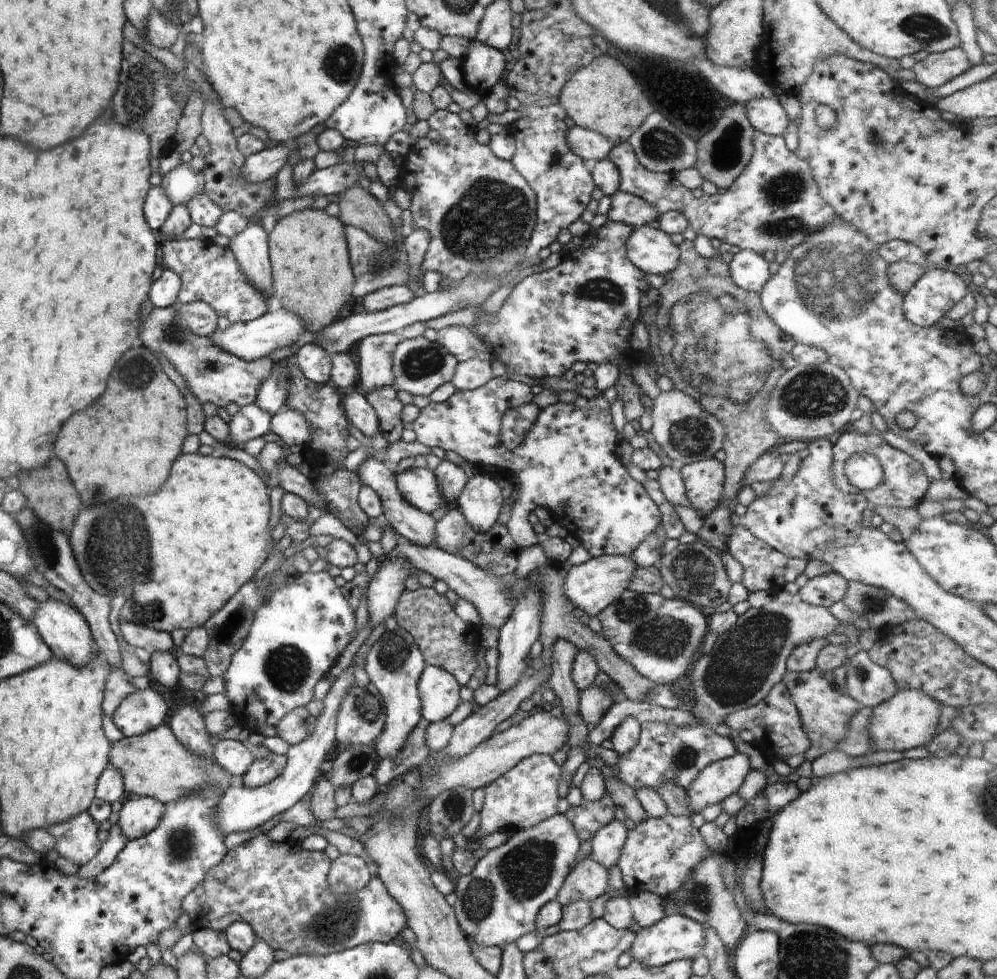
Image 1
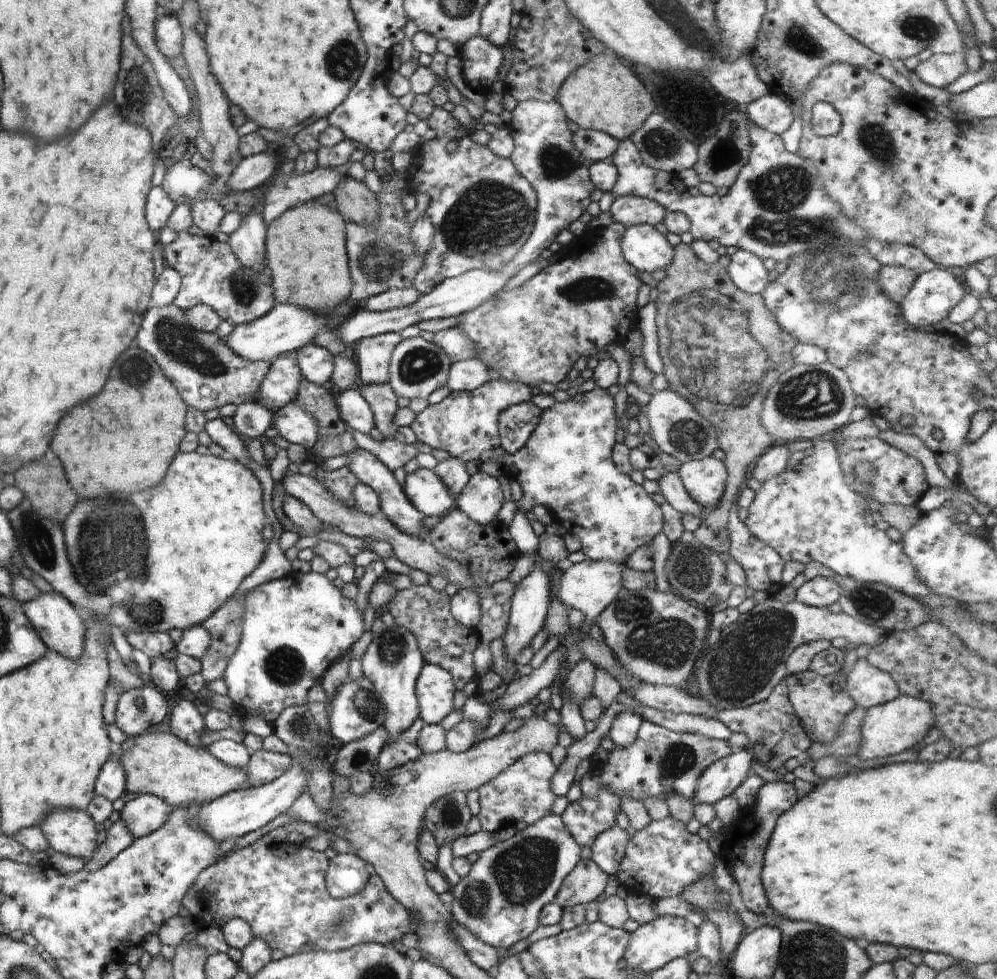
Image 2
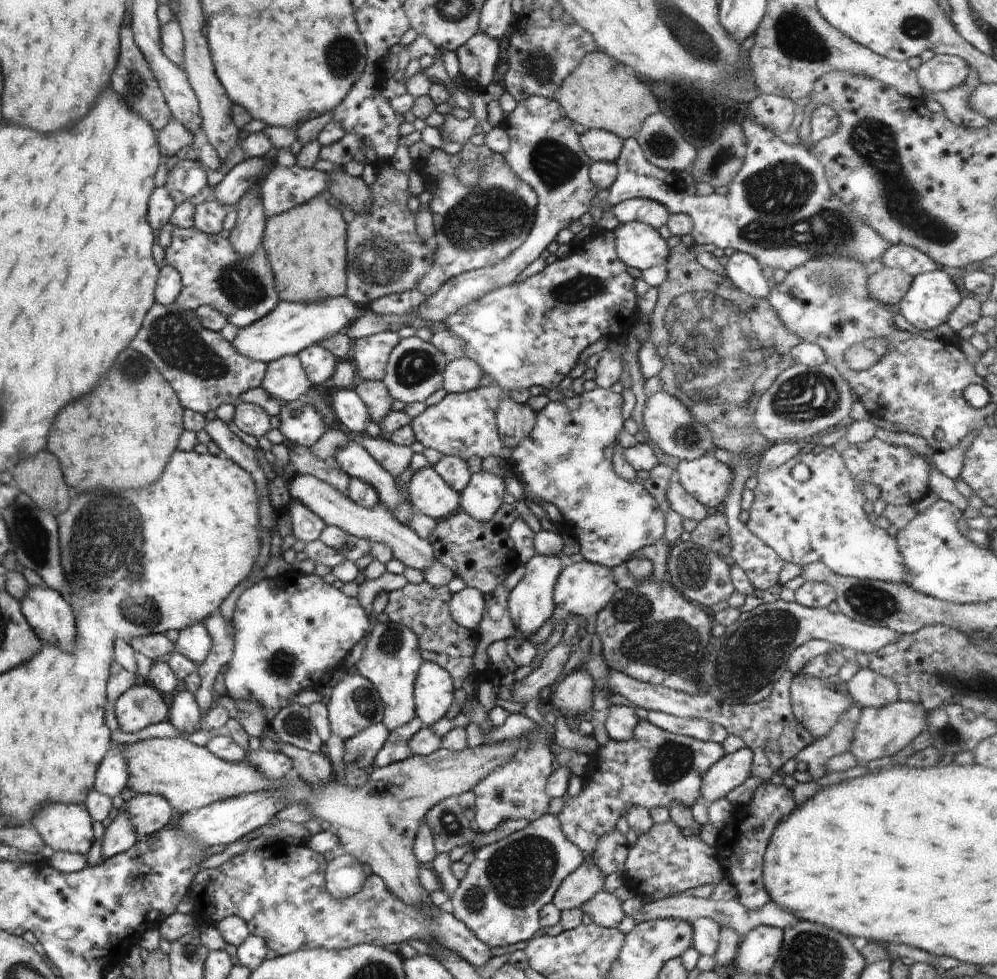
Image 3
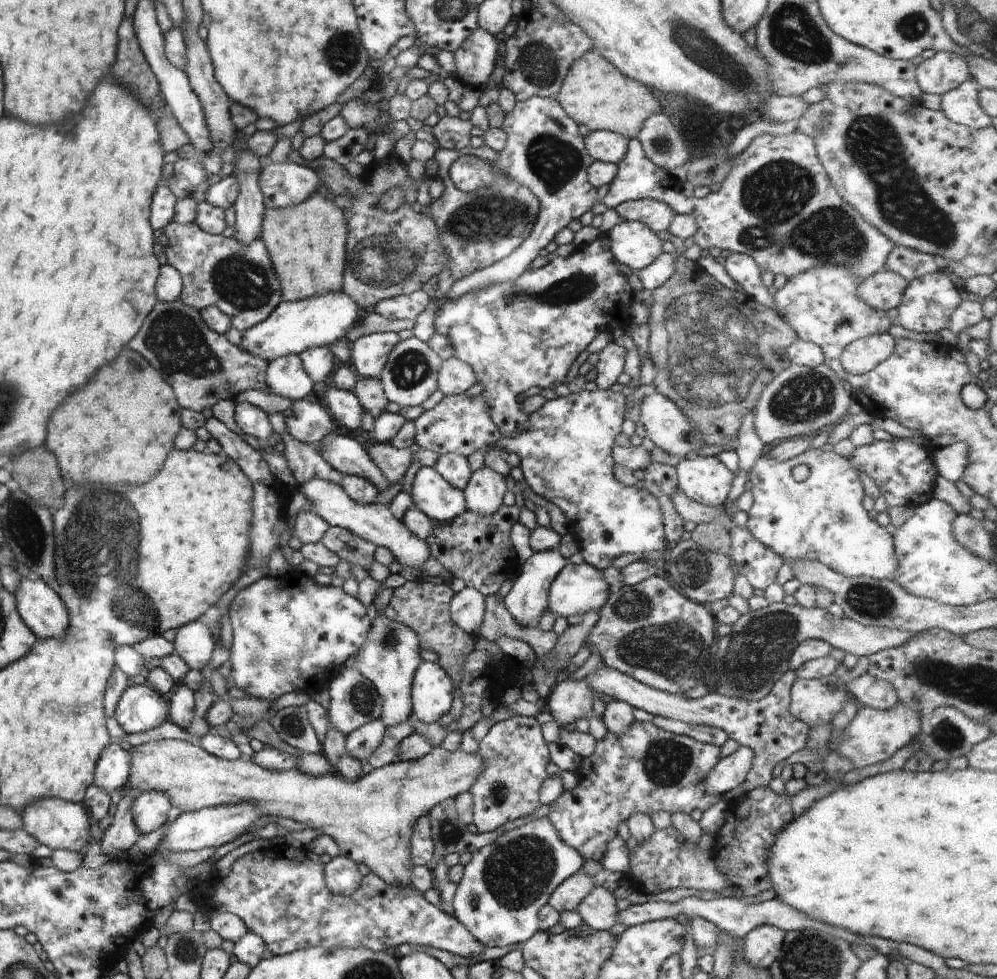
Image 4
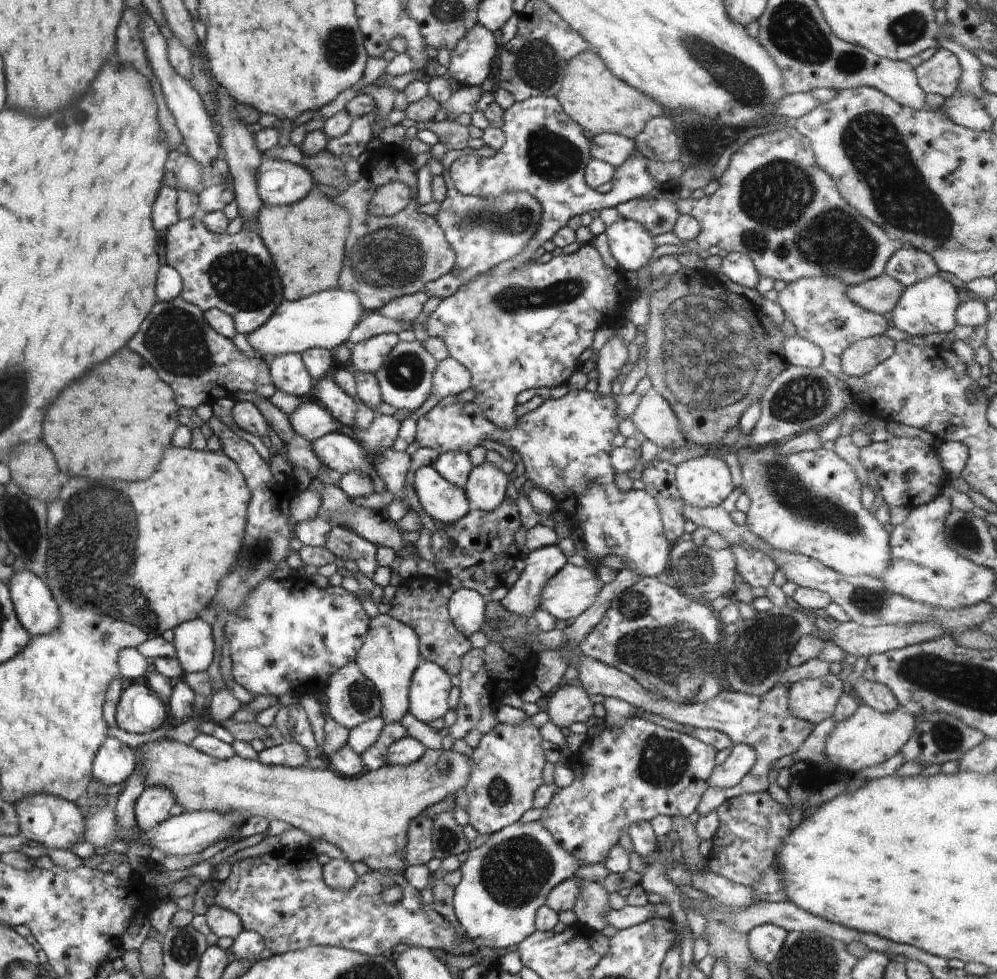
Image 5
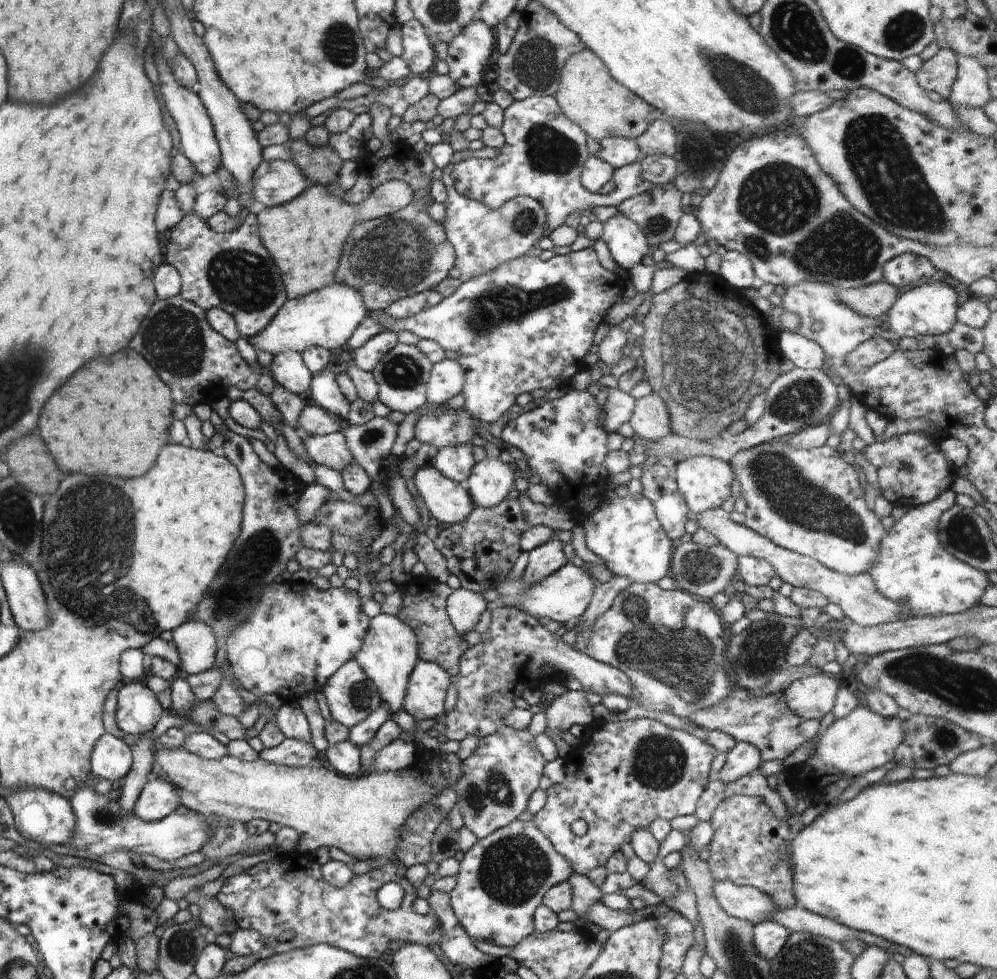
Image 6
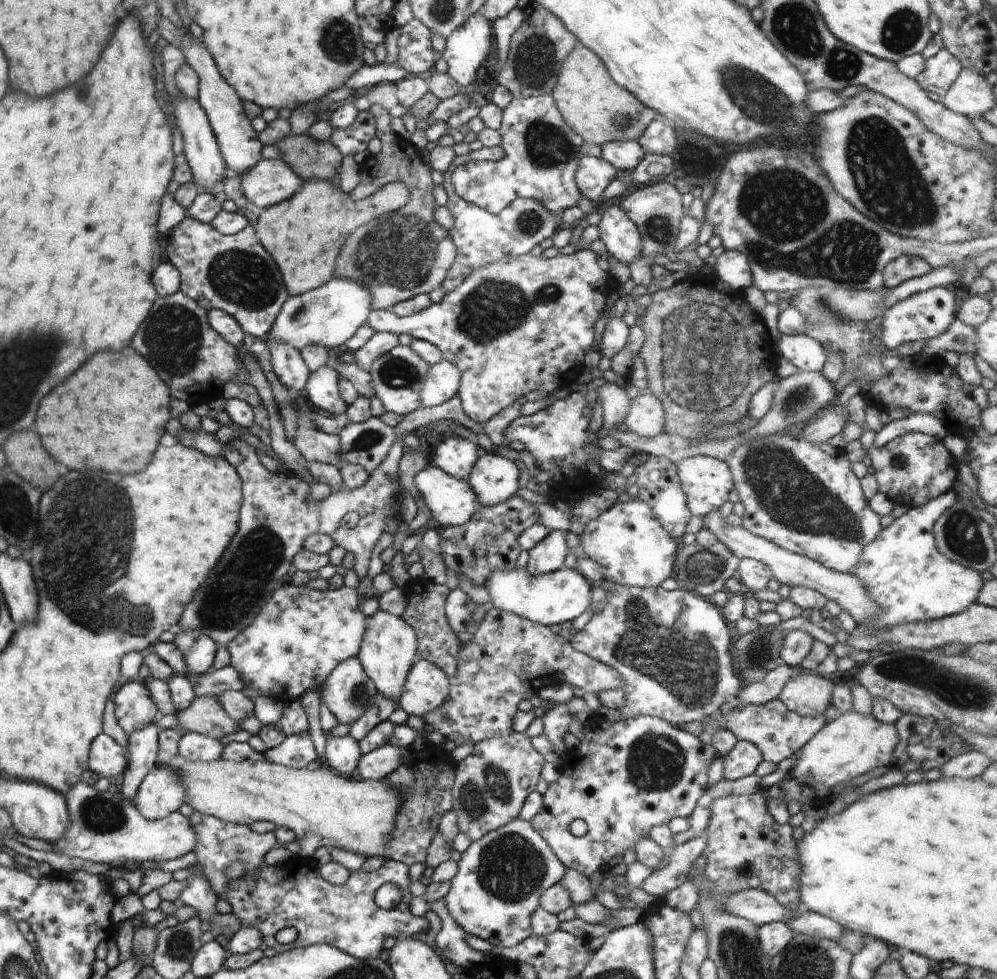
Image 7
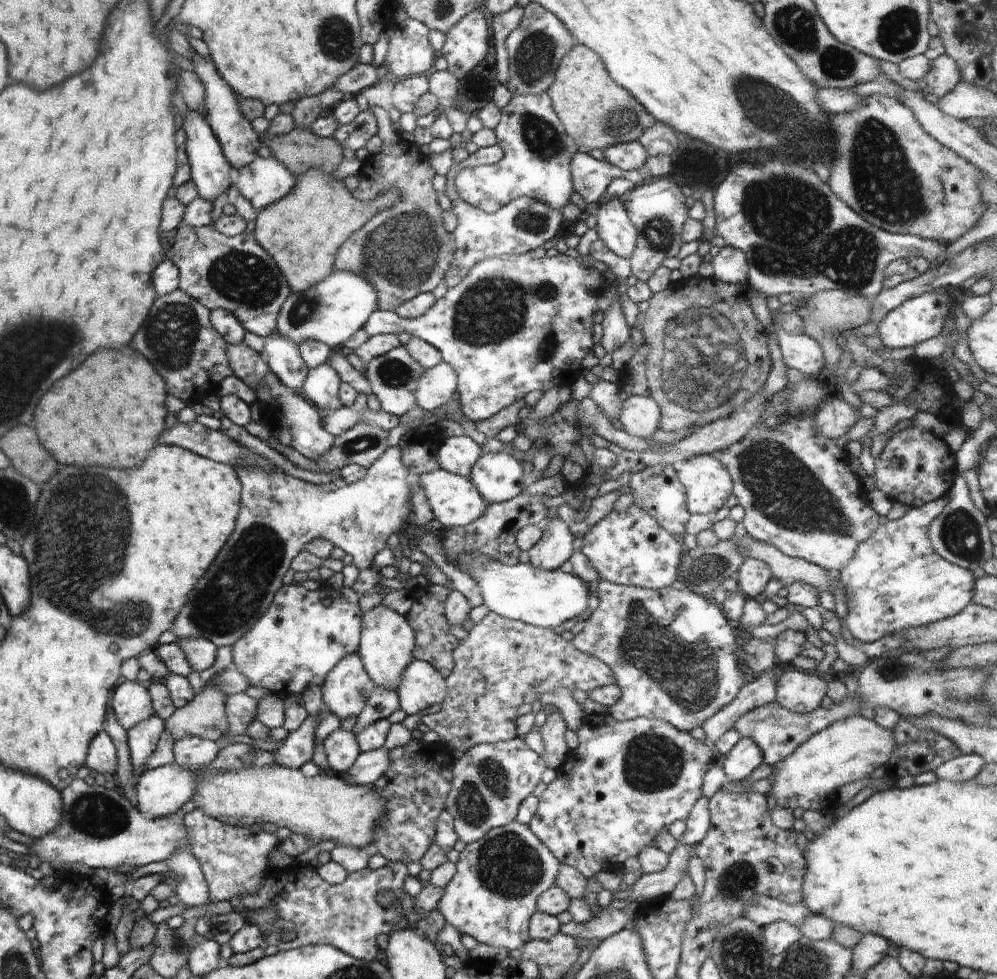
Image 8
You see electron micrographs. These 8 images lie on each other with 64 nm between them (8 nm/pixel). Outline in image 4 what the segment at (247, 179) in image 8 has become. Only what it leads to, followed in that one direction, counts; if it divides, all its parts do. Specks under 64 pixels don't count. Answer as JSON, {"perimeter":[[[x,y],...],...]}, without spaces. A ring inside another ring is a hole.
{"perimeter":[[[291,161],[270,162],[259,173],[259,187],[266,209],[288,208],[308,200],[322,186],[311,166]]]}

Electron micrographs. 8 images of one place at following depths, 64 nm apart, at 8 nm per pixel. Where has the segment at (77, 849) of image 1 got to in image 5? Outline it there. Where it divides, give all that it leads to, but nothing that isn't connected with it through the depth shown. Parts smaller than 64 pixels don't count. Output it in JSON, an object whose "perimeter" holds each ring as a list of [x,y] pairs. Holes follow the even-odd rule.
{"perimeter":[[[38,793],[17,801],[13,808],[18,818],[19,833],[26,842],[32,840],[44,847],[61,850],[68,849],[75,843],[84,842],[85,818],[72,801],[52,794]]]}

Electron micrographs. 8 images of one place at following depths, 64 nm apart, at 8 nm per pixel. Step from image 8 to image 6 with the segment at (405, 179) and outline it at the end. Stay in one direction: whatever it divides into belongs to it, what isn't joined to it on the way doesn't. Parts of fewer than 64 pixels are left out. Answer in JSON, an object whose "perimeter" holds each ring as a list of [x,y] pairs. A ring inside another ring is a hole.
{"perimeter":[[[375,101],[368,110],[368,114],[372,118],[373,137],[380,140],[382,148],[376,153],[367,152],[363,156],[363,159],[358,163],[358,181],[344,194],[343,200],[349,204],[358,205],[378,186],[393,179],[402,180],[413,192],[413,200],[405,208],[375,220],[356,224],[341,251],[339,266],[335,271],[335,282],[345,283],[360,291],[363,295],[366,309],[369,312],[377,312],[386,311],[390,304],[419,293],[426,293],[434,289],[439,283],[442,283],[454,271],[455,251],[447,240],[443,226],[438,222],[434,222],[429,216],[429,207],[434,202],[429,195],[431,180],[425,178],[416,152],[412,150],[406,140],[390,138],[389,120],[392,116],[391,108],[384,107]]]}

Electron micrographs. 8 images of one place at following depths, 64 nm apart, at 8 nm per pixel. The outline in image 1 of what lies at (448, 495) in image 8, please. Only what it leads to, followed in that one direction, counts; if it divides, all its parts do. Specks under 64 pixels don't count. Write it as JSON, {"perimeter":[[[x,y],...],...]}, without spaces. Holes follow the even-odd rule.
{"perimeter":[[[423,467],[408,468],[394,474],[400,496],[418,510],[432,514],[440,506],[449,505],[438,488],[438,480],[433,471]]]}

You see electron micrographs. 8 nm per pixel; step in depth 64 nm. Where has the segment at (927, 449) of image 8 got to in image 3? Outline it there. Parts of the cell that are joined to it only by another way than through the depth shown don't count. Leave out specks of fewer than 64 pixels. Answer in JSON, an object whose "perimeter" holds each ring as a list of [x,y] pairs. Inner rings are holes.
{"perimeter":[[[873,437],[871,440],[863,444],[850,444],[850,447],[841,454],[846,469],[850,475],[862,486],[863,482],[872,483],[880,488],[880,497],[886,505],[916,505],[921,502],[928,494],[930,494],[929,476],[931,466],[921,455],[914,453],[907,447],[895,446],[882,442],[878,438]]]}

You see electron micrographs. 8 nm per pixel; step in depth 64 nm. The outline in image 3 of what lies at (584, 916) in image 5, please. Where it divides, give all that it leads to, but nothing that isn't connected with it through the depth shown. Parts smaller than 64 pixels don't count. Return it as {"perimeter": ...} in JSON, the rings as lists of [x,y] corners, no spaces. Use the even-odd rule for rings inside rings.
{"perimeter":[[[603,888],[592,896],[580,909],[592,918],[592,923],[602,927],[617,927],[623,918],[624,908],[616,896]]]}

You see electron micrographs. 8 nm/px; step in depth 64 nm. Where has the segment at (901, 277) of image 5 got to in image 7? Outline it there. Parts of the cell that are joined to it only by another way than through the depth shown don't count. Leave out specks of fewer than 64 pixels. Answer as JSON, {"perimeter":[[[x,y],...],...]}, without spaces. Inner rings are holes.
{"perimeter":[[[900,256],[884,268],[884,288],[894,289],[905,281],[926,275],[931,270],[932,268],[923,259],[916,256]]]}

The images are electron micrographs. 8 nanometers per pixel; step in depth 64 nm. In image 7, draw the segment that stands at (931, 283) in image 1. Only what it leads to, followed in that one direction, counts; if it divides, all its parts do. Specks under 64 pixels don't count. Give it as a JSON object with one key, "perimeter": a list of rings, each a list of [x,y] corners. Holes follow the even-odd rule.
{"perimeter":[[[945,287],[932,288],[914,294],[886,310],[882,315],[884,318],[882,320],[882,337],[880,339],[882,346],[892,351],[898,349],[902,344],[928,341],[944,333],[956,319],[955,308],[957,303],[954,293],[955,290],[950,291]]]}

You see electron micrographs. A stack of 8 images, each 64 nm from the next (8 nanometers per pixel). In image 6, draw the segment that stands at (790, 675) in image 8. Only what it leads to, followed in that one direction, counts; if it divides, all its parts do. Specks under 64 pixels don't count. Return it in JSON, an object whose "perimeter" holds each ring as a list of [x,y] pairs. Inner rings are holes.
{"perimeter":[[[825,673],[796,680],[783,692],[788,709],[804,719],[821,720],[835,706],[840,683]]]}

